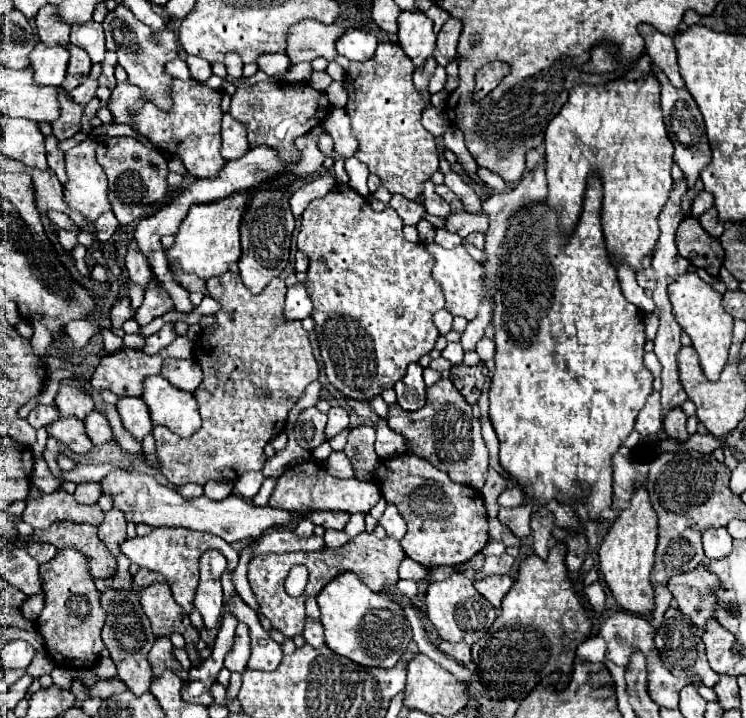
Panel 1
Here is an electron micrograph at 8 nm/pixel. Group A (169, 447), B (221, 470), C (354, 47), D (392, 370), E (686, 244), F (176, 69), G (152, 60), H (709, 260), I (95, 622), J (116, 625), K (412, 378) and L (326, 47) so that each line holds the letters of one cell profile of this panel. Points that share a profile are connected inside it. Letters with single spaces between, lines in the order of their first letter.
A B
C
D
E H
F
G
I
J
K
L

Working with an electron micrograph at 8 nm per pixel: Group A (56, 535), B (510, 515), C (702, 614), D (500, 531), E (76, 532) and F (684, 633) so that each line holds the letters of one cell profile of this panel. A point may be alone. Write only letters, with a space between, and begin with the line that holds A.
A E
B
C
D
F

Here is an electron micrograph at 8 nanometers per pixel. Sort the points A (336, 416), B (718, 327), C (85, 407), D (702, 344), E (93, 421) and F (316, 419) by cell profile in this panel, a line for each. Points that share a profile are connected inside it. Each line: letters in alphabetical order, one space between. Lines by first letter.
A
B D
C
E
F

